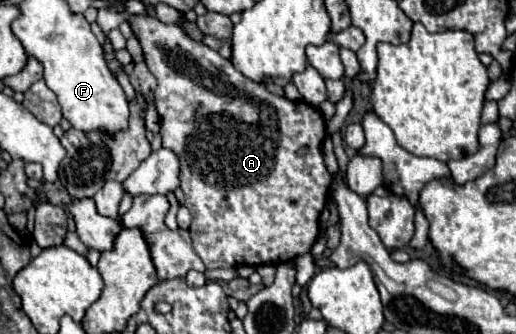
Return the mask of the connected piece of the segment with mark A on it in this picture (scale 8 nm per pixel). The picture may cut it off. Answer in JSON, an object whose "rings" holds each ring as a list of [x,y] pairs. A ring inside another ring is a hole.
{"rings":[[[135,16],[129,24],[143,46],[149,70],[157,78],[155,106],[161,116],[161,140],[179,158],[181,190],[185,192],[185,206],[193,216],[189,226],[193,250],[203,264],[207,268],[235,268],[243,264],[277,266],[309,252],[317,240],[319,214],[327,204],[331,184],[331,174],[319,150],[325,140],[321,112],[307,102],[289,102],[271,94],[263,84],[251,82],[227,58],[195,42],[175,24],[163,24],[153,16]],[[301,146],[309,148],[307,156],[297,154]]]}

